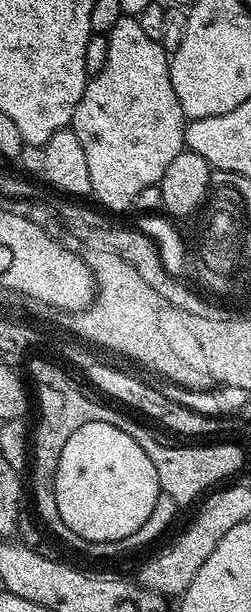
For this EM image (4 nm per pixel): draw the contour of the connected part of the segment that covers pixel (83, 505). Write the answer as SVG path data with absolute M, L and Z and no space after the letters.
M88 422L83 428L71 432L63 452L59 456L59 468L55 472L55 504L59 504L63 524L71 532L82 535L89 542L114 542L134 534L147 522L151 512L162 497L161 484L156 468L143 448L125 431L114 424Z

